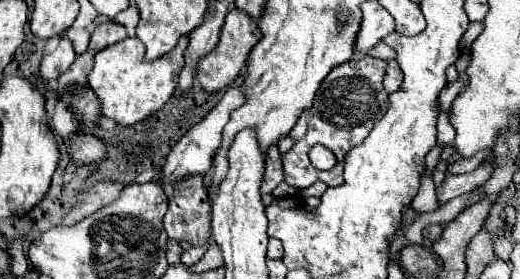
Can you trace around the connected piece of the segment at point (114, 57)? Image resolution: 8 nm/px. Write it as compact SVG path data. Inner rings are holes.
M125 38L109 48L103 48L95 54L95 66L89 74L89 84L95 90L103 114L115 120L121 126L135 126L137 122L147 120L153 116L175 92L179 72L183 68L183 54L187 48L189 38L181 38L179 44L165 56L157 60L145 60L145 46L139 38ZM175 74L175 86L173 86Z

